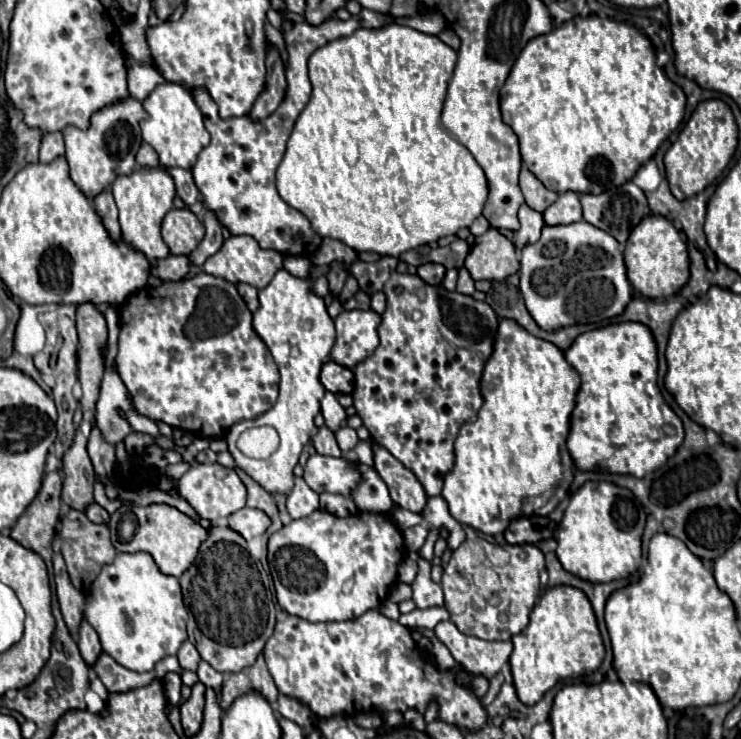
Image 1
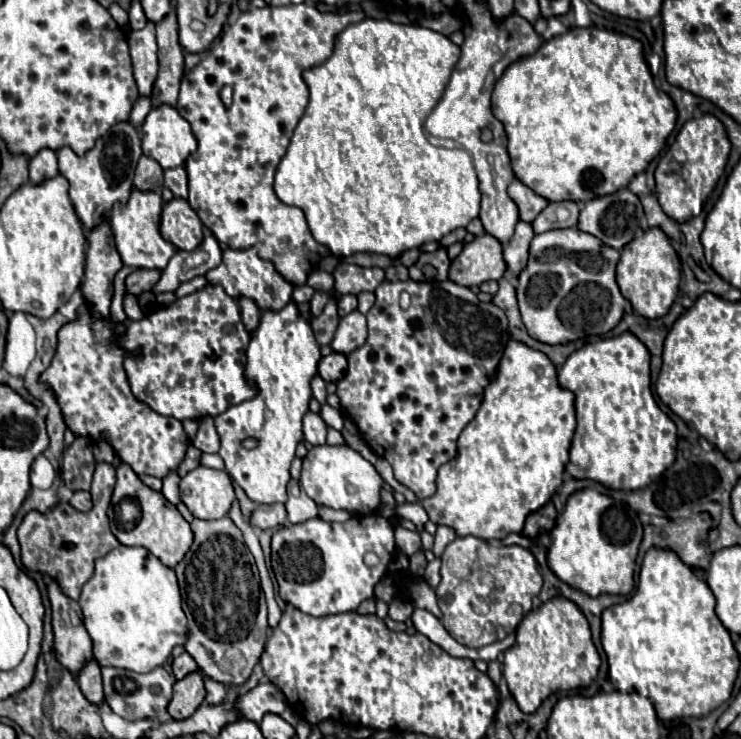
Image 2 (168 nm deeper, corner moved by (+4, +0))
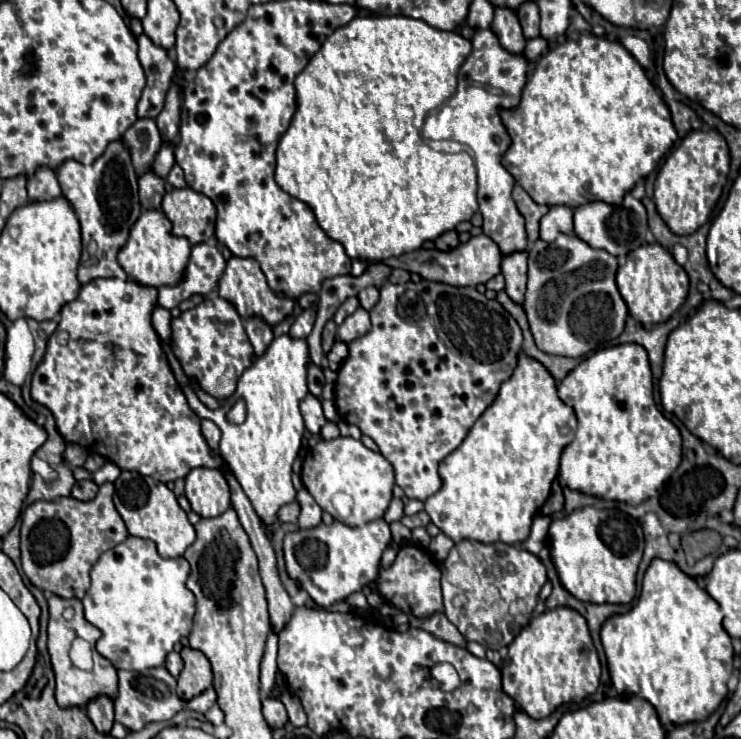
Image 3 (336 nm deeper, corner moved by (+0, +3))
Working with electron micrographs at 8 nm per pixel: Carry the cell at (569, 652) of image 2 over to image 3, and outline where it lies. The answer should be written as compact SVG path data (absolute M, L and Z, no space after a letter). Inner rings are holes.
M557 606L553 610L541 612L539 616L533 616L529 624L509 644L509 654L503 660L501 674L505 694L509 694L531 718L547 718L563 702L581 702L585 696L597 690L601 678L599 656L593 646L585 618L577 610L567 606Z

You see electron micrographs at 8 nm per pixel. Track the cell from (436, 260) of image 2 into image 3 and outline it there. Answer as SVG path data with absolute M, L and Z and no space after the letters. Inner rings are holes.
M451 230L445 232L445 234L441 234L441 236L435 240L435 246L437 246L437 250L441 250L441 252L449 252L449 250L457 248L457 246L459 246L458 232L456 230Z

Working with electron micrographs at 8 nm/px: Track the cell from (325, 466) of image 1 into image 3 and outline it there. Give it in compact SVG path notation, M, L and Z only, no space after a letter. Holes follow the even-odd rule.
M343 436L335 440L319 440L319 444L309 450L303 462L301 480L323 510L327 510L333 518L349 526L361 526L365 522L381 518L393 498L391 490L395 484L393 466L381 454L365 448L361 440L343 438ZM335 494L347 494L353 500L349 516L341 518L341 512L333 506Z

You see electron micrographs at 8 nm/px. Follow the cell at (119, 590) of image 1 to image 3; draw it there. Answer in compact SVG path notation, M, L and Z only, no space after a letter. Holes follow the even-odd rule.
M129 536L125 542L107 550L91 570L91 588L83 598L85 618L103 632L97 642L97 650L105 656L115 668L123 670L147 670L165 664L167 654L175 644L191 632L193 624L193 594L185 586L189 576L189 564L185 558L161 558L151 540Z

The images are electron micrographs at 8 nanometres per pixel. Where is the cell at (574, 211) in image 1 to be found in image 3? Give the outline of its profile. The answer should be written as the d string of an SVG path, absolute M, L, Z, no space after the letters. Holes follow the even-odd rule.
M551 206L549 212L541 218L541 240L553 242L557 234L573 232L573 208L569 206Z

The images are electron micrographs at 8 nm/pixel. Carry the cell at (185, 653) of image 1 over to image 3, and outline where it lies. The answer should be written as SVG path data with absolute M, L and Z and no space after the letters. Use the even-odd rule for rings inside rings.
M173 652L173 654L169 654L169 658L167 658L167 662L165 662L165 668L171 672L171 676L179 676L179 672L183 670L183 660L181 660L181 656L179 656L179 652Z

